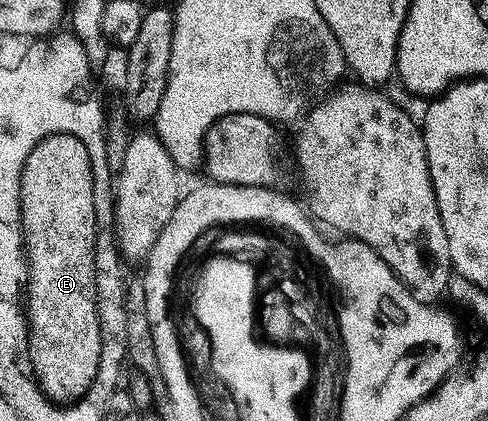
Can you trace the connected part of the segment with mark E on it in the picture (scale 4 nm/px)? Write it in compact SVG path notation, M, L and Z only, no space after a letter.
M47 136L30 154L22 170L21 218L28 254L28 353L40 389L53 404L79 404L98 378L102 362L102 326L99 322L95 280L96 199L90 150L76 137Z

